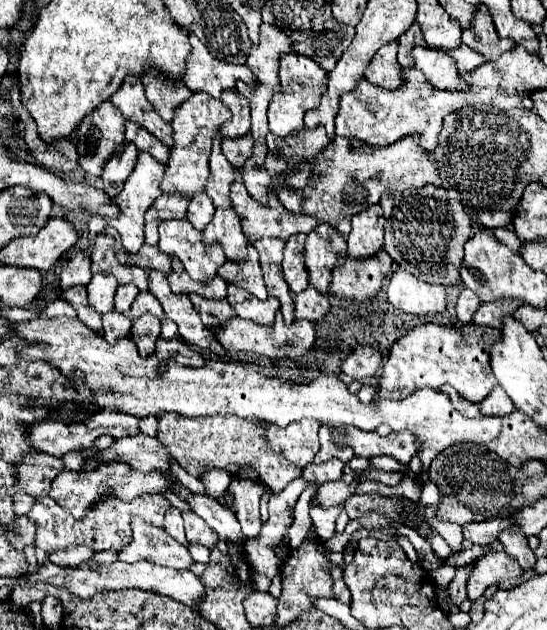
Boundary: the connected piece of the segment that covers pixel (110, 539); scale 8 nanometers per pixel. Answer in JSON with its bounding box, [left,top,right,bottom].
[29,495,169,555]

